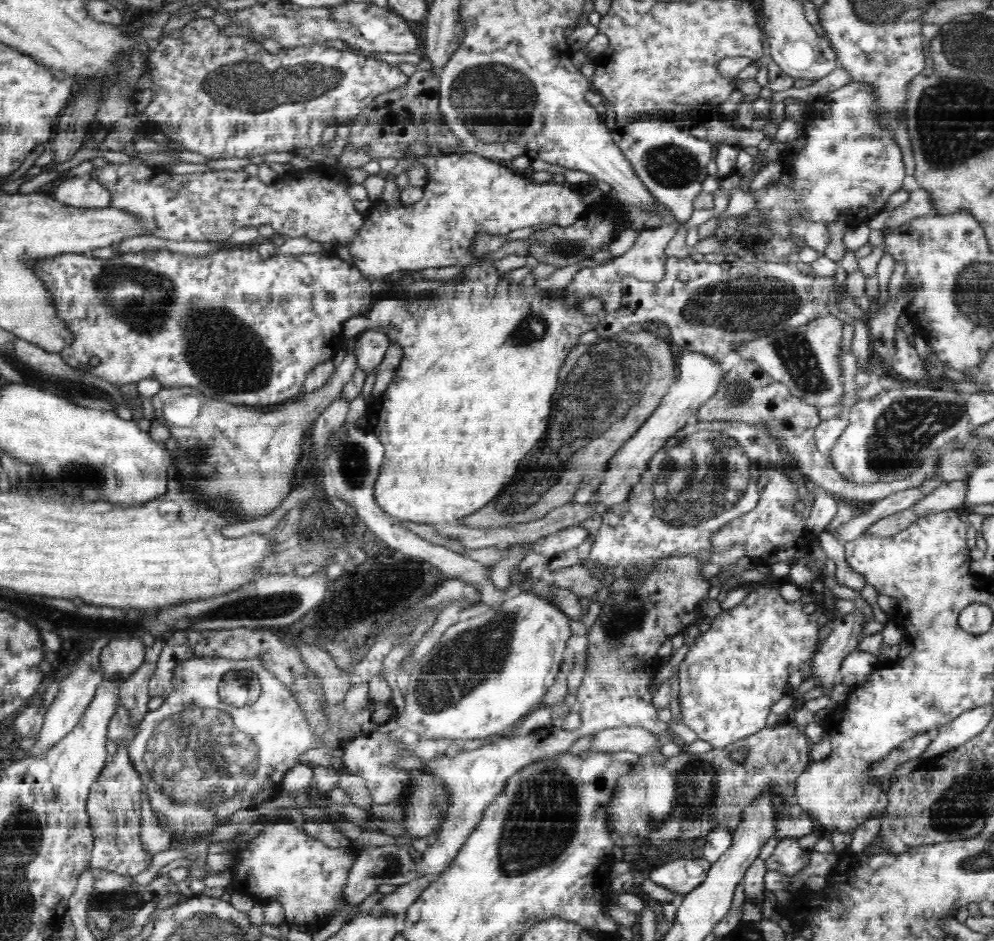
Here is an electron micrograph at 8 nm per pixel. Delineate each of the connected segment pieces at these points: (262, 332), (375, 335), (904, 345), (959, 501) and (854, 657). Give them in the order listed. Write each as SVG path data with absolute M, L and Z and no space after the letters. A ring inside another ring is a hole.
M255 245L234 247L229 250L220 249L204 257L187 256L165 250L144 251L146 254L123 254L103 260L90 258L90 253L64 253L59 256L41 259L35 267L35 274L43 282L45 288L53 295L56 315L74 334L74 340L60 355L70 366L87 370L95 377L102 378L112 384L122 386L138 383L143 378L154 378L163 387L183 388L206 394L208 398L228 402L229 404L248 404L248 406L266 406L266 404L284 403L288 398L295 398L302 390L308 373L318 364L332 361L338 350L344 347L343 326L355 316L371 309L375 295L371 290L371 279L365 278L354 264L348 264L332 253L304 253L300 256L275 256L262 260ZM222 314L230 326L222 328Z
M366 330L362 333L353 348L353 354L357 358L357 368L363 370L366 375L372 374L376 367L384 360L386 350L390 345L388 335L380 331Z
M898 327L895 340L897 346L894 354L892 354L894 370L896 370L900 376L903 376L905 382L912 380L916 382L916 384L922 384L927 370L920 356L916 353L914 345L908 342L907 336L903 330Z
M968 480L943 481L928 496L912 504L912 511L916 512L918 518L928 513L937 513L945 510L959 509L964 507L966 500L966 488Z
M860 650L850 652L838 672L840 682L853 688L863 684L870 678L872 671L878 666L879 657Z

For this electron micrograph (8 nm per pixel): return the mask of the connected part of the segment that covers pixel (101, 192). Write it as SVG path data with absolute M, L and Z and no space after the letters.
M91 175L64 178L52 197L68 206L98 209L111 206L112 193Z

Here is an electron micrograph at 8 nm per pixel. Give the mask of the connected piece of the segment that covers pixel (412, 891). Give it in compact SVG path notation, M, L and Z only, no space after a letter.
M439 874L432 876L422 876L418 880L412 880L408 884L397 886L391 894L386 894L374 910L377 912L392 912L394 908L400 908L400 912L406 912L408 908L429 885L432 885L439 878Z

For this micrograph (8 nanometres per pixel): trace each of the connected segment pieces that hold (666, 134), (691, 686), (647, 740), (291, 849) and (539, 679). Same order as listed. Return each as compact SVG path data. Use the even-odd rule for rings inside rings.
M658 109L646 113L627 127L613 130L612 139L656 200L667 206L679 222L687 221L694 210L694 198L702 192L702 182L708 175L706 166L713 159L716 146L707 138L697 138L687 129L677 126L671 119L660 115Z
M752 585L752 590L738 606L723 610L720 614L717 614L713 618L710 628L699 635L695 642L691 644L689 651L677 668L679 672L679 706L683 716L683 722L690 730L694 730L694 732L698 734L699 741L710 742L713 749L720 749L726 748L728 744L732 744L738 740L756 735L756 732L766 728L766 718L768 718L770 706L772 706L774 702L778 702L778 698L782 698L782 690L786 688L786 684L788 684L788 680L790 680L790 674L799 670L802 672L804 680L810 678L812 656L816 655L818 651L818 640L820 640L820 638L818 638L818 632L820 632L826 624L830 624L830 618L826 616L826 610L824 610L824 606L822 606L822 602L820 602L819 595L812 595L812 598L808 598L808 600L812 600L815 604L815 611L812 612L812 614L805 614L802 611L804 599L805 598L801 598L796 601L788 602L780 595L779 587L757 587L756 585Z
M624 726L596 733L592 738L591 749L598 752L617 752L628 750L640 757L656 752L658 737L636 726Z
M260 818L264 822L264 829L252 840L243 844L243 849L238 856L234 856L234 872L236 880L240 880L240 874L248 880L248 893L256 894L256 900L260 897L274 898L284 907L284 916L287 922L296 924L314 924L318 918L328 918L336 912L354 916L358 912L358 906L348 906L344 903L344 892L348 888L349 874L356 861L356 854L348 848L332 848L324 846L321 840L308 836L306 831L292 823L278 822L275 820Z
M519 592L509 595L502 604L495 608L490 608L483 614L458 621L446 630L440 642L431 651L428 651L414 666L410 675L408 688L403 692L406 703L404 714L398 718L400 728L406 728L410 732L416 732L418 736L426 736L430 740L450 739L450 741L474 741L477 739L495 739L508 736L533 710L538 709L543 704L544 696L550 690L556 680L562 660L564 660L564 649L568 644L568 638L572 636L570 631L570 618L566 616L557 606L548 602L545 598L540 598L531 592Z

